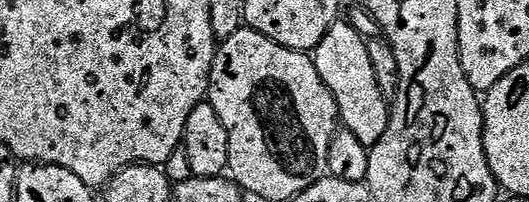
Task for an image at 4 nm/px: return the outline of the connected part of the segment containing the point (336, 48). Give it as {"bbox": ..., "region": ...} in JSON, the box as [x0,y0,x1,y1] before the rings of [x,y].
{"bbox":[313,21,391,149],"region":[[[336,21],[315,48],[313,58],[315,68],[338,101],[342,126],[351,131],[361,145],[369,149],[375,147],[377,141],[385,137],[385,129],[391,120],[391,107],[383,86],[377,81],[373,61],[369,59],[367,39],[359,35],[350,22]]]}

